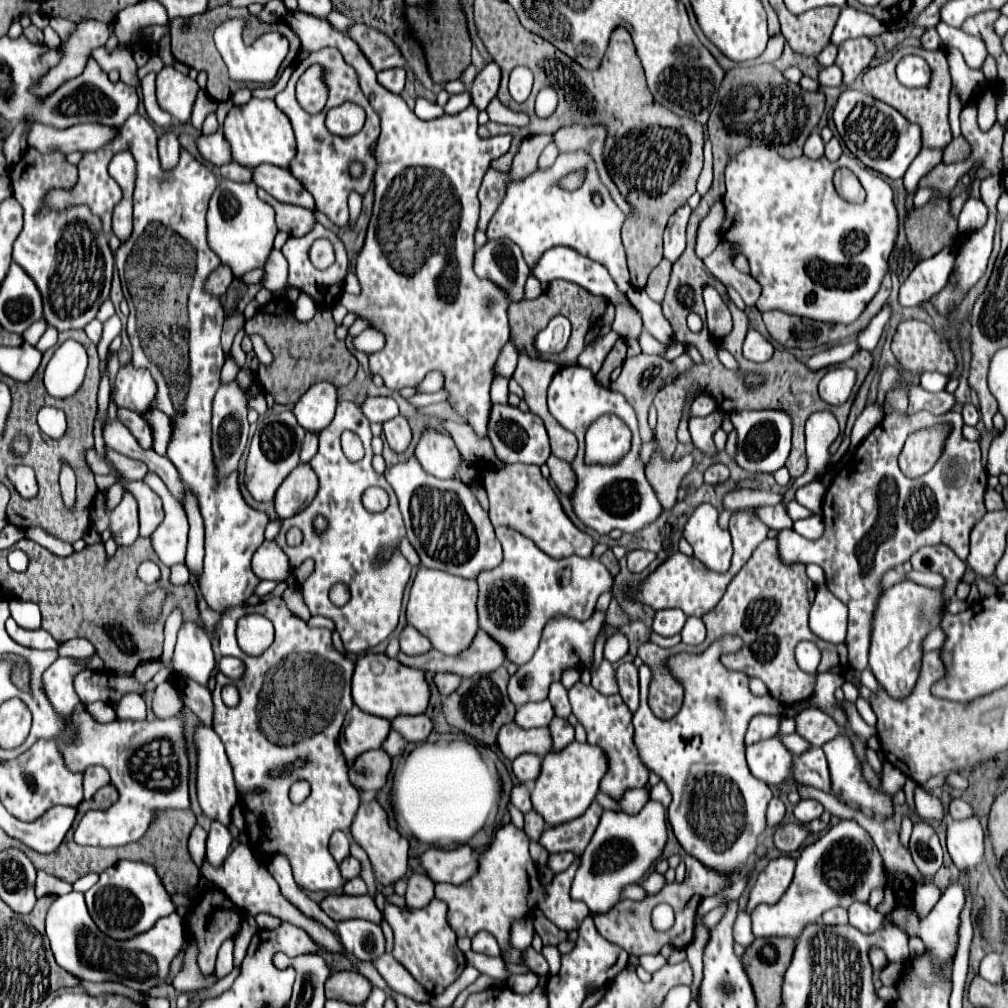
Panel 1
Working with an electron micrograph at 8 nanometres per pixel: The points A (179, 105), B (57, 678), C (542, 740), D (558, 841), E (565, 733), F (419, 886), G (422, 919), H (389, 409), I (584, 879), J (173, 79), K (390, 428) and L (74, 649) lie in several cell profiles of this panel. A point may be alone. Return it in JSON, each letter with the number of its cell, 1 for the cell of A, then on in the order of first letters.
{"A":1,"B":2,"C":3,"D":4,"E":5,"F":6,"G":7,"H":8,"I":9,"J":1,"K":10,"L":11}

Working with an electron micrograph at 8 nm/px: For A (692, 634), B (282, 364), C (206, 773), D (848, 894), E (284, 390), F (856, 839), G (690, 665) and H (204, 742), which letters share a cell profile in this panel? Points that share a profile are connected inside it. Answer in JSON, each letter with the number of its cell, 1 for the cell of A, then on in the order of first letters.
{"A":1,"B":2,"C":3,"D":4,"E":2,"F":4,"G":5,"H":3}

